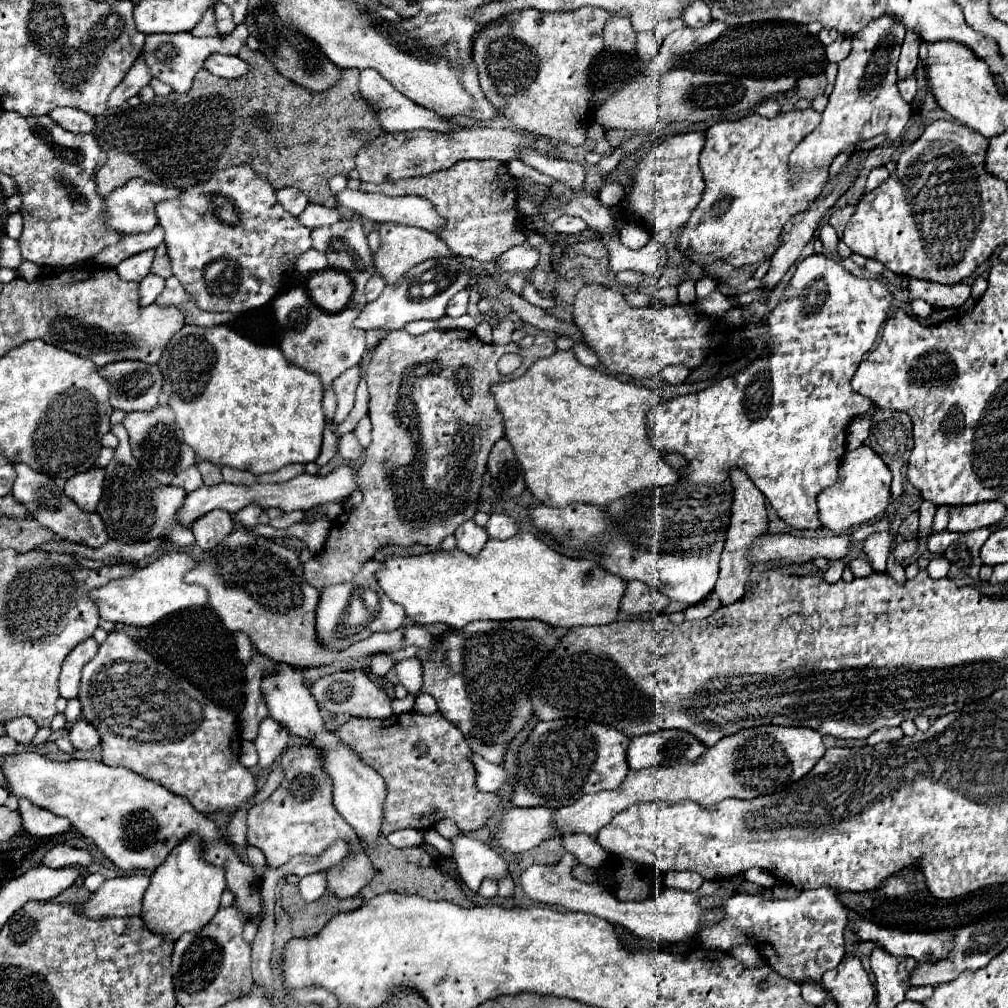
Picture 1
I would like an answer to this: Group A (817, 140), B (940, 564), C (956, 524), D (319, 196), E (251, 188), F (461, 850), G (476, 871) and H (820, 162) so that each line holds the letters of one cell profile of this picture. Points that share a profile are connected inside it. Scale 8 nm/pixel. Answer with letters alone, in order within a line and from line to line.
A H
B
C
D
E
F G

